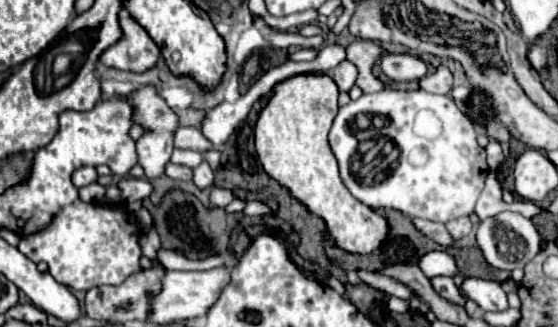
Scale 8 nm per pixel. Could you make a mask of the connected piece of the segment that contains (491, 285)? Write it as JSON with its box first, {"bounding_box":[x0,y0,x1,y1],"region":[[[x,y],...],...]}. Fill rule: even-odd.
{"bounding_box":[461,277,509,311],"region":[[[465,277],[461,283],[461,291],[471,301],[475,301],[483,311],[505,311],[509,307],[507,293],[501,289],[497,281]]]}

